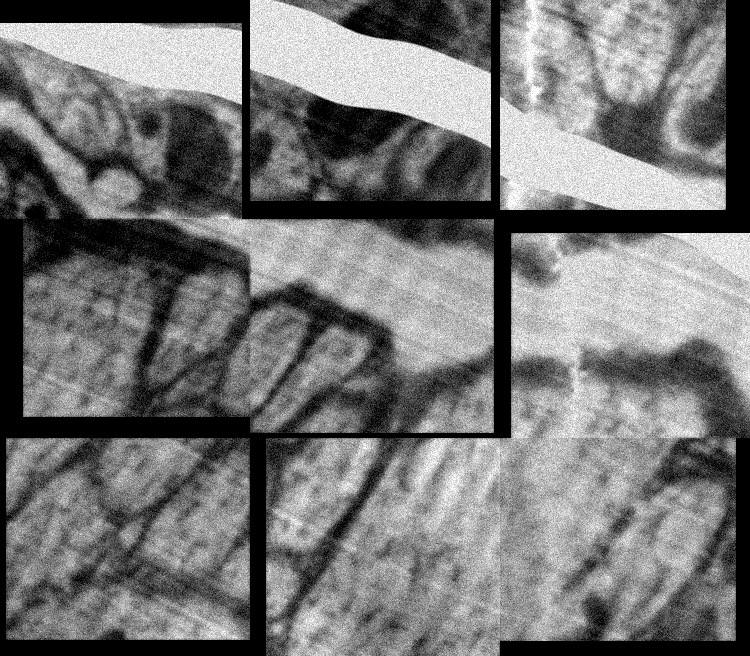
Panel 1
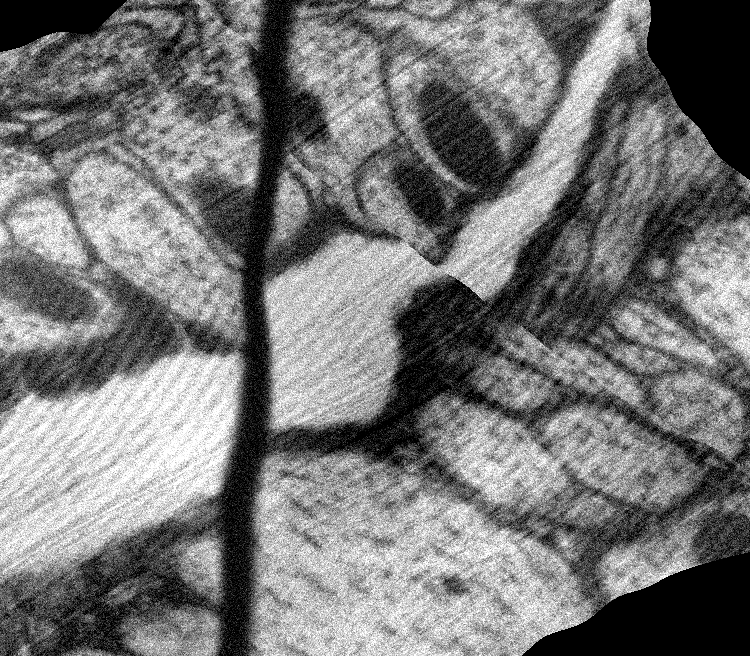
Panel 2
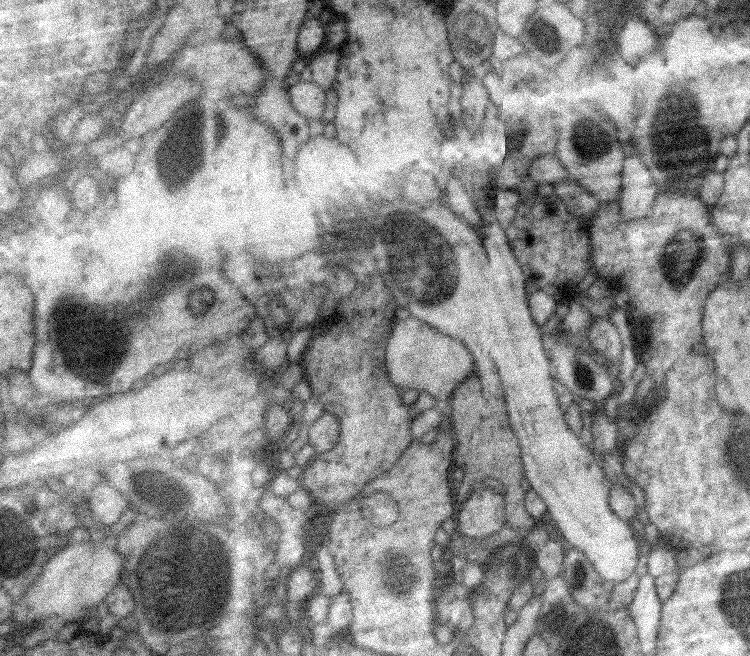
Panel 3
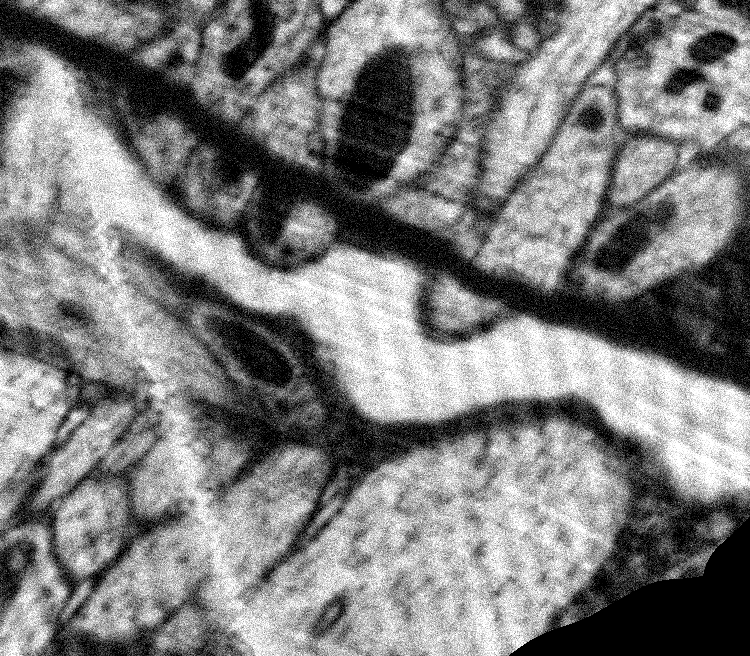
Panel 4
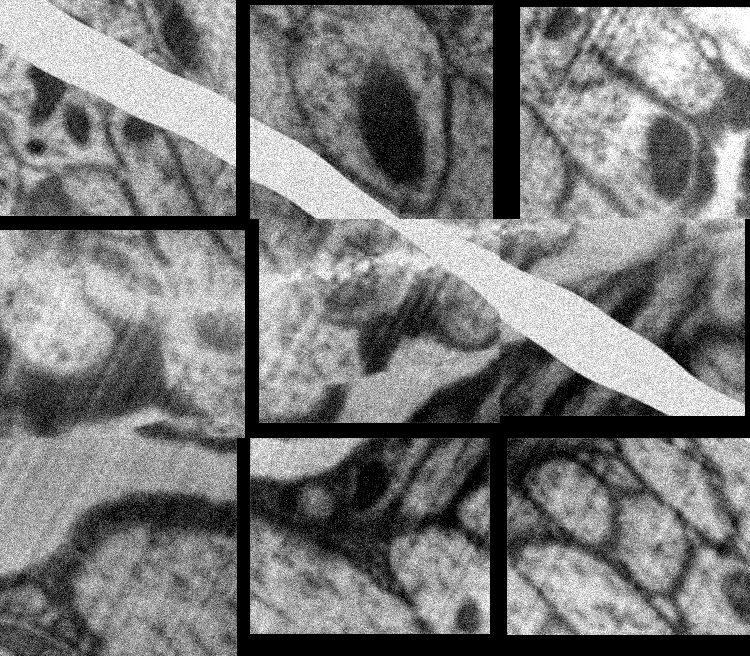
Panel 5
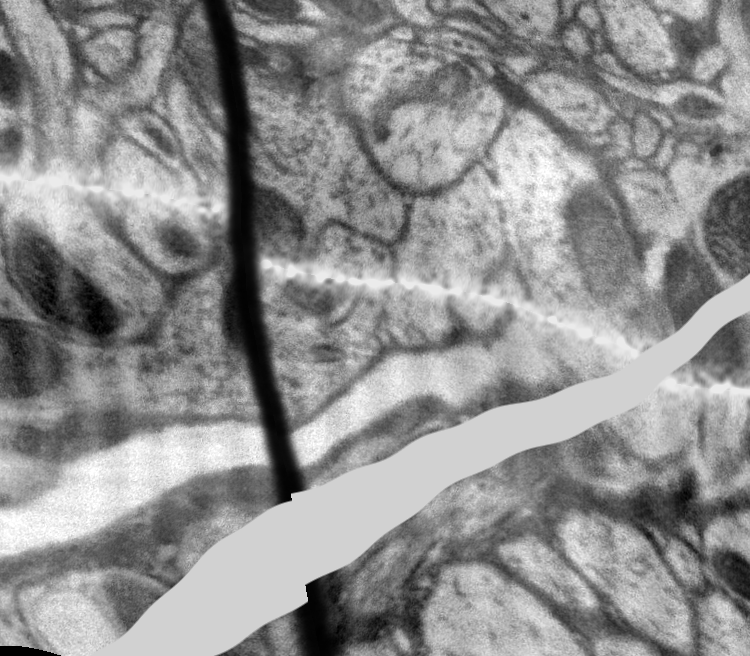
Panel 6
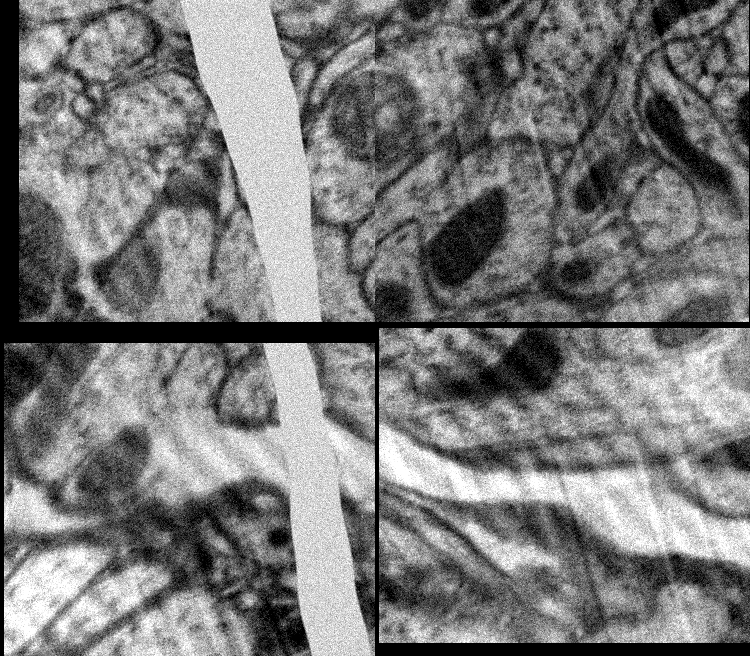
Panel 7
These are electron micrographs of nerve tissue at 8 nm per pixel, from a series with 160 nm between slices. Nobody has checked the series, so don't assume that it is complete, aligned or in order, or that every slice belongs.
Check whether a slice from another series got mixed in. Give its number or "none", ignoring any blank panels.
3

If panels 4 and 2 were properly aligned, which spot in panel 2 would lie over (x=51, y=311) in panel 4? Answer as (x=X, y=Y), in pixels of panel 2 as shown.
(x=689, y=215)

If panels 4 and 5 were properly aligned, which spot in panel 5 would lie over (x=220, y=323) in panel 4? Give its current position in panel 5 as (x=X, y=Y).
(x=494, y=375)

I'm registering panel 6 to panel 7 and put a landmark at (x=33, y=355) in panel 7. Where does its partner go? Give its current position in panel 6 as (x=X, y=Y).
(x=717, y=354)

